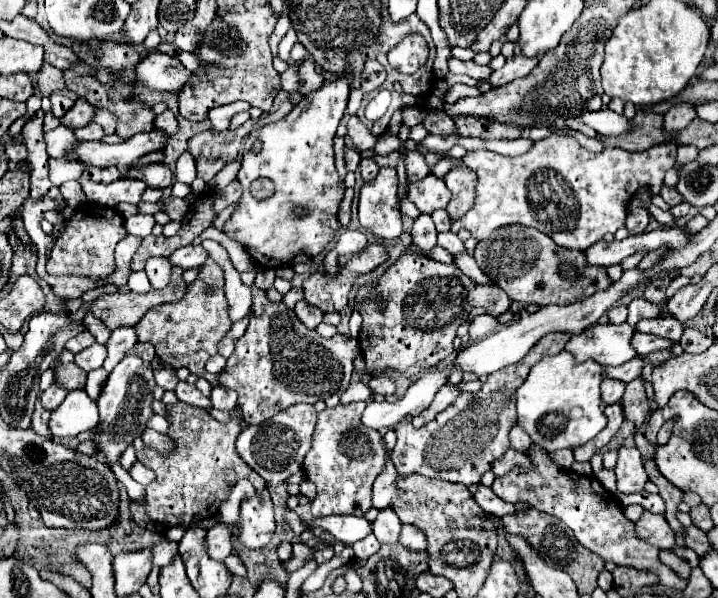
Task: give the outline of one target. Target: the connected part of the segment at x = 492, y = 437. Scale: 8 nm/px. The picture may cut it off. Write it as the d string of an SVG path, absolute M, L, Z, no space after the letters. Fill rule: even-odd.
M564 332L546 334L546 338L542 338L542 342L538 342L538 346L534 346L534 350L530 350L526 358L522 358L522 362L516 362L514 366L506 366L490 374L482 384L480 392L460 394L454 404L436 414L436 418L422 428L414 428L412 422L406 420L400 422L394 428L398 442L390 454L390 460L394 462L398 474L422 474L446 482L462 482L466 486L478 484L482 474L492 468L492 462L510 448L508 432L516 424L516 388L522 386L530 368L536 362L540 362L544 356L558 354L560 350L564 350L570 338L572 334Z

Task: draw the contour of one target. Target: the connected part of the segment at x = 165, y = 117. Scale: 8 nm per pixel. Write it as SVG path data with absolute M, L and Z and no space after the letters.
M166 110L166 112L162 112L160 116L154 118L154 126L172 136L172 134L176 134L176 130L178 130L178 120L176 120L176 116L174 116L170 110Z

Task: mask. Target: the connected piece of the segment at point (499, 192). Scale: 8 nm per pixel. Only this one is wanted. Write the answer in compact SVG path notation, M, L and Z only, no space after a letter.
M550 134L548 138L534 142L526 154L520 154L514 158L508 158L490 150L466 152L462 156L462 162L466 168L476 172L478 180L476 180L476 200L472 210L466 212L466 216L462 218L464 222L462 228L470 230L476 240L484 240L500 226L522 224L522 226L532 226L536 230L542 230L562 248L586 250L594 242L602 240L604 234L608 232L614 234L618 228L624 226L626 204L640 188L648 188L653 195L658 195L666 170L674 166L676 148L678 146L674 142L662 142L644 152L604 148L602 152L596 154L582 148L574 138Z

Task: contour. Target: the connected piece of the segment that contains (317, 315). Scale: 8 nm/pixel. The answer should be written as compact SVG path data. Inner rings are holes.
M306 300L296 302L294 312L296 312L296 314L298 314L298 318L302 320L302 324L304 324L306 328L310 328L310 330L314 330L314 328L322 322L322 310L318 310L316 306L308 304Z

